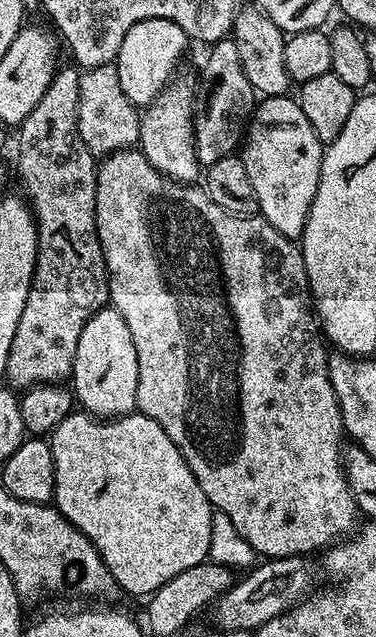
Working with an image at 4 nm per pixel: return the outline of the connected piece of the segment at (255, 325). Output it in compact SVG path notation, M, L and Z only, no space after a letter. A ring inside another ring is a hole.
M138 149L116 151L99 160L96 169L96 228L108 270L108 298L111 306L122 313L122 321L126 321L129 327L130 337L134 337L134 349L138 353L136 411L158 421L158 425L166 429L166 437L178 445L186 465L190 465L194 477L198 477L202 493L206 493L215 510L226 513L226 517L234 521L238 533L250 541L257 556L268 559L304 557L309 554L307 551L320 553L343 540L357 526L358 508L354 497L348 492L348 482L344 476L340 443L340 438L346 435L344 418L334 385L330 385L329 352L324 351L326 343L312 305L304 254L299 246L278 233L278 229L274 229L274 225L267 223L263 217L235 215L222 209L222 205L209 197L203 186L185 185L169 179L154 169L154 165L150 165L150 161L146 161Z

